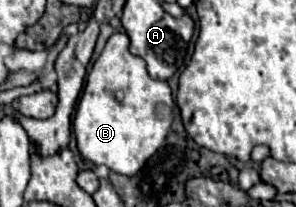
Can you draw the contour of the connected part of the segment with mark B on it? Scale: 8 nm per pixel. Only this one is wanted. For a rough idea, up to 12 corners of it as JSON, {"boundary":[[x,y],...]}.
{"boundary":[[114,33],[74,113],[84,161],[134,177],[172,91]]}

